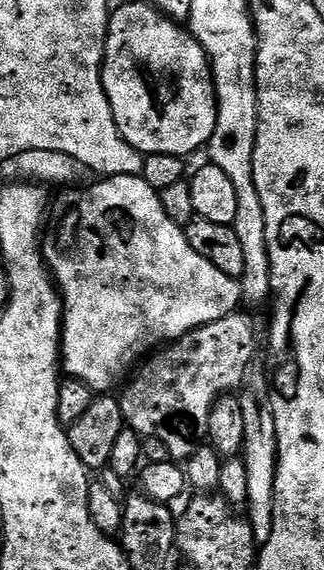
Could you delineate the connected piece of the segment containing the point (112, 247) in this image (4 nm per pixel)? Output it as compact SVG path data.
M112 175L100 178L95 182L99 183L93 184L91 191L81 192L72 201L71 208L63 215L63 243L67 247L62 247L61 244L55 243L52 247L44 246L42 252L46 266L50 270L51 278L59 292L59 298L63 301L63 334L61 336L62 370L70 378L80 379L93 392L111 393L116 390L114 387L119 382L122 384L128 378L127 370L135 362L138 364L148 353L154 352L164 345L174 343L176 339L183 335L188 335L190 331L196 331L199 327L204 327L213 321L221 321L225 317L236 314L243 303L243 288L240 280L225 277L225 273L221 273L216 267L209 265L209 261L205 261L193 249L193 245L189 245L186 230L177 226L169 215L165 213L160 192L154 191L146 183L142 175Z

